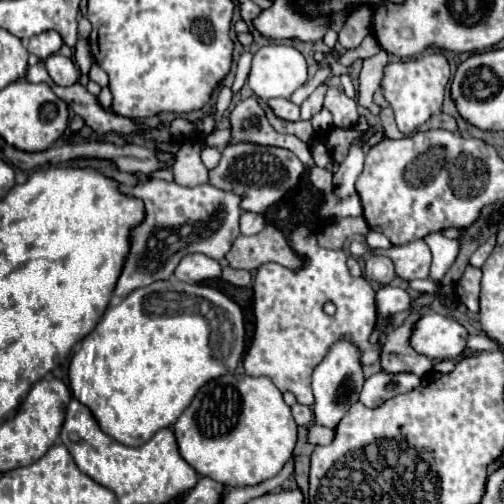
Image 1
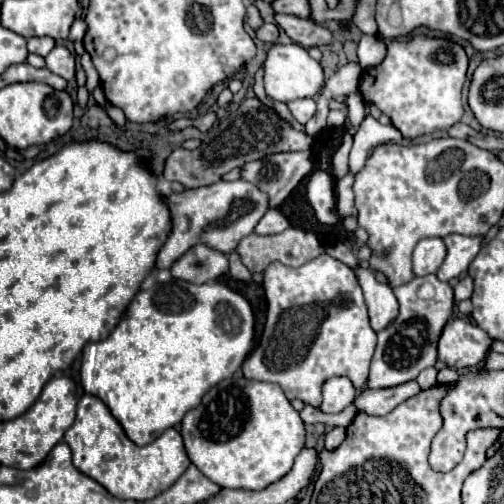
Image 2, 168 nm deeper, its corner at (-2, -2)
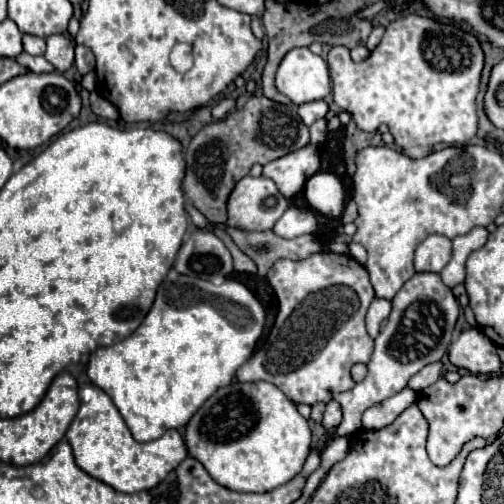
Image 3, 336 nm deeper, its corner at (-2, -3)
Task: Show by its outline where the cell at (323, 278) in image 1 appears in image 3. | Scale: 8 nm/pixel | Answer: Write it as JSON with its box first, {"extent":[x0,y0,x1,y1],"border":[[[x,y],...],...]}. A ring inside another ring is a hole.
{"extent":[236,251,374,405],"border":[[[322,251],[304,261],[280,259],[272,265],[266,279],[278,297],[278,315],[264,345],[252,355],[248,363],[244,363],[238,369],[236,373],[238,381],[274,383],[290,401],[308,405],[320,401],[328,403],[332,393],[350,391],[356,385],[350,375],[352,365],[368,363],[374,349],[374,339],[366,333],[364,327],[366,309],[374,299],[374,289],[370,285],[368,271],[350,255],[336,255],[330,251]]]}

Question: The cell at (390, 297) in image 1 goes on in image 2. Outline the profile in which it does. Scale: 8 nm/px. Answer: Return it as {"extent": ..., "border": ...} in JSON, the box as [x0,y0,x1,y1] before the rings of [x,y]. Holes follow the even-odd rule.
{"extent":[356,268,398,332],"border":[[[356,268],[356,276],[364,290],[370,326],[374,332],[380,332],[398,316],[398,300],[388,284],[376,280],[376,274],[372,270]]]}

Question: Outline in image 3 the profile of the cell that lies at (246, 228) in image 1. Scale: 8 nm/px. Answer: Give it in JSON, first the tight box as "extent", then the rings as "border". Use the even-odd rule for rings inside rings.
{"extent":[272,207,316,239],"border":[[[288,207],[284,215],[276,221],[272,231],[280,237],[292,239],[304,233],[314,233],[316,231],[316,217],[312,211],[302,211],[298,207]]]}

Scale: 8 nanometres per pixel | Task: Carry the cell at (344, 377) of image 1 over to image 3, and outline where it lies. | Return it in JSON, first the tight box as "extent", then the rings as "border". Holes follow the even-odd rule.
{"extent":[322,401,342,429],"border":[[[328,401],[326,403],[326,411],[324,411],[324,419],[322,419],[322,425],[326,427],[326,429],[332,429],[332,427],[336,427],[338,423],[340,423],[340,419],[342,419],[342,407],[340,407],[340,403],[338,401]]]}

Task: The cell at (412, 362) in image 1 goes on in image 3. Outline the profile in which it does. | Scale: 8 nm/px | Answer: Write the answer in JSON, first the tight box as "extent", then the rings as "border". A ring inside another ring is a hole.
{"extent":[334,273,458,437],"border":[[[416,273],[410,281],[406,281],[394,295],[392,313],[376,337],[374,353],[370,357],[364,381],[360,381],[352,391],[334,395],[344,411],[344,419],[334,433],[338,433],[338,437],[344,437],[358,431],[362,427],[360,417],[368,407],[382,403],[384,399],[402,391],[408,385],[410,377],[416,375],[424,365],[440,361],[448,349],[448,343],[452,341],[458,313],[458,301],[452,295],[450,287],[442,283],[438,273]]]}

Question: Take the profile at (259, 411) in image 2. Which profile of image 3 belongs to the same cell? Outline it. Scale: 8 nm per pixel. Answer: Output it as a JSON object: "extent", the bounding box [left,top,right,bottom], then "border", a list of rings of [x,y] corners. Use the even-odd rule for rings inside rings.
{"extent":[184,381,312,493],"border":[[[254,381],[254,383],[230,383],[220,387],[188,421],[184,431],[188,455],[204,465],[204,469],[220,483],[232,491],[250,491],[250,493],[266,493],[296,477],[304,461],[310,453],[312,433],[308,421],[298,413],[296,405],[272,383]]]}

